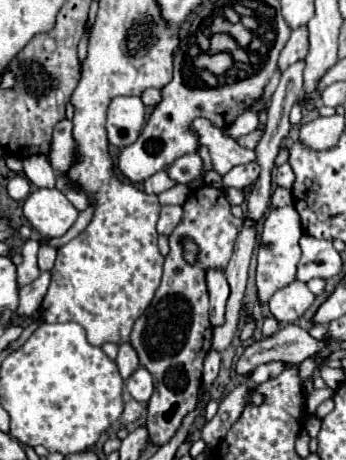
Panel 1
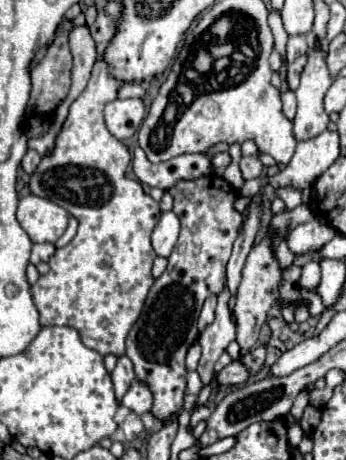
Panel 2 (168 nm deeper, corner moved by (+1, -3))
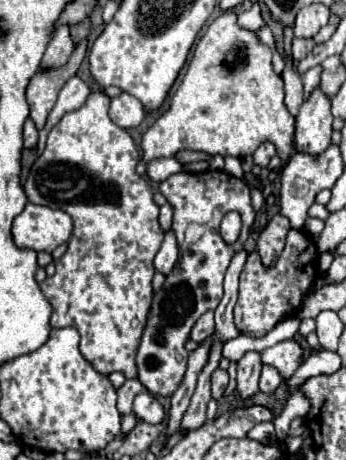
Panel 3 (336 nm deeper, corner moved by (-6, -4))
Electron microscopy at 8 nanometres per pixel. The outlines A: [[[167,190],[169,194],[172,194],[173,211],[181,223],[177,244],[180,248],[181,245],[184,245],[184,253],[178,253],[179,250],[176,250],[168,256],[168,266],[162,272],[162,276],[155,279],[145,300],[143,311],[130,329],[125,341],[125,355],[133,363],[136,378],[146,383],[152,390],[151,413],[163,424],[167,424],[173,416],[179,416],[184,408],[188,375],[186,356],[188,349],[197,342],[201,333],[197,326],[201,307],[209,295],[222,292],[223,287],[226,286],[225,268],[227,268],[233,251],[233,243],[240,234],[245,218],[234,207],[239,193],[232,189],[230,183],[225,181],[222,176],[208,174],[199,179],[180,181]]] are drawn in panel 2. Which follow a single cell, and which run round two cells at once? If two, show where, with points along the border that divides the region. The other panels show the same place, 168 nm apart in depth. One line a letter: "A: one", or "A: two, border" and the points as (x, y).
A: one

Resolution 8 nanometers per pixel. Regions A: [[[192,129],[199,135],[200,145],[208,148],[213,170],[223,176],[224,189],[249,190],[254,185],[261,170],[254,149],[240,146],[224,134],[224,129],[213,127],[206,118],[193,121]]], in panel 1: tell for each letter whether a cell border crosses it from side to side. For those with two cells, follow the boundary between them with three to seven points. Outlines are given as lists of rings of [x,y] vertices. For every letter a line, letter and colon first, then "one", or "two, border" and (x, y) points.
A: two, border (255, 161), (235, 165), (223, 176)

